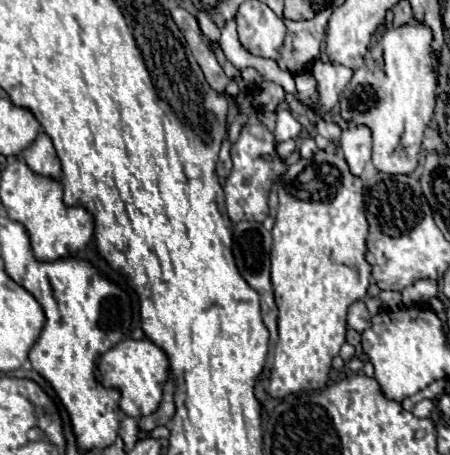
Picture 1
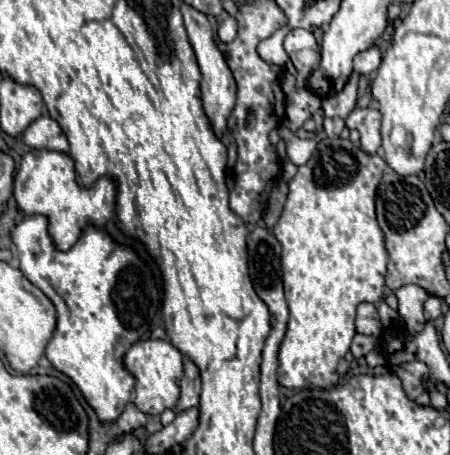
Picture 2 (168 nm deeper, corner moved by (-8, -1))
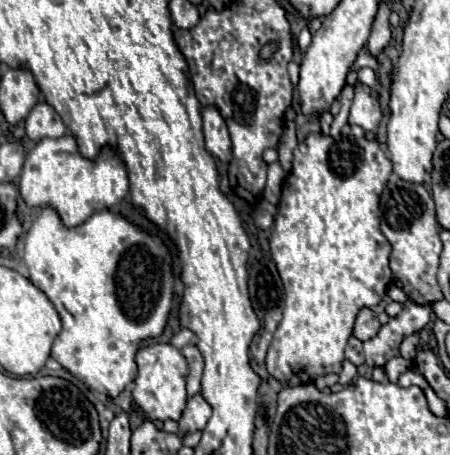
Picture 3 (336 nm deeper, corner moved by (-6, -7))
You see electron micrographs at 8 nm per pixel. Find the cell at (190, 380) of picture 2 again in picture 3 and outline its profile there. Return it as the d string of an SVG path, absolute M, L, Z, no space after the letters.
M186 344L180 352L186 356L188 366L190 366L190 374L188 374L186 390L188 390L188 398L192 398L196 392L200 392L200 380L202 380L204 360L202 360L202 354L198 352L198 348L196 348L194 344Z

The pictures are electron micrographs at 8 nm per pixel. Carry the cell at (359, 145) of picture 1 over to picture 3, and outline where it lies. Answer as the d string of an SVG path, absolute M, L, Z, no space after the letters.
M356 84L354 86L354 102L350 108L350 124L358 124L366 130L366 138L374 138L378 132L378 122L382 118L380 112L380 102L372 94L372 90L366 84Z

